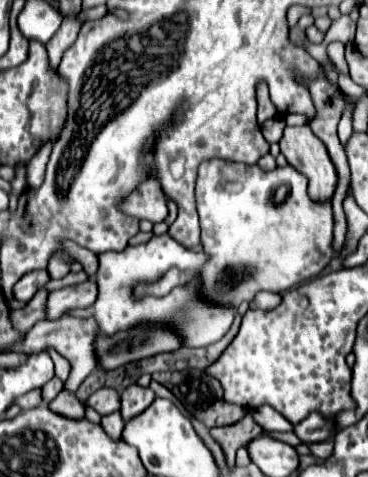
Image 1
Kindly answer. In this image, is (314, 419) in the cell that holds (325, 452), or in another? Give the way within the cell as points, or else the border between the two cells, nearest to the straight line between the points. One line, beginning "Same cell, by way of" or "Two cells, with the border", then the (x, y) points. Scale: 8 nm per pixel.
Two cells, with the border (308, 445), (317, 442), (324, 442), (325, 440), (333, 438)

